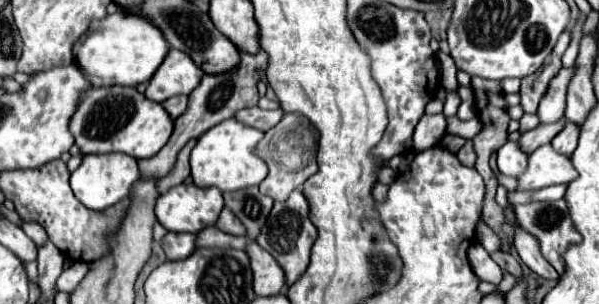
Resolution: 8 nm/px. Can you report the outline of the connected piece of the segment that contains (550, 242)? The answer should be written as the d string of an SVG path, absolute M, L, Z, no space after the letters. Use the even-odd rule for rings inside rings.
M565 199L517 205L513 211L517 223L539 239L543 257L563 273L563 253L571 243L581 241L581 235L577 233L577 229L573 229L573 219L569 217Z

